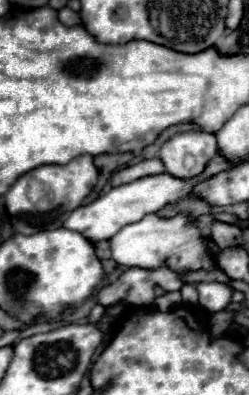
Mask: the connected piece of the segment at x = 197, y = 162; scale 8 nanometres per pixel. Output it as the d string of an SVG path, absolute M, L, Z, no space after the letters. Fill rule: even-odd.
M182 132L170 138L158 152L166 172L174 178L188 180L200 176L206 164L214 158L218 146L214 134Z

